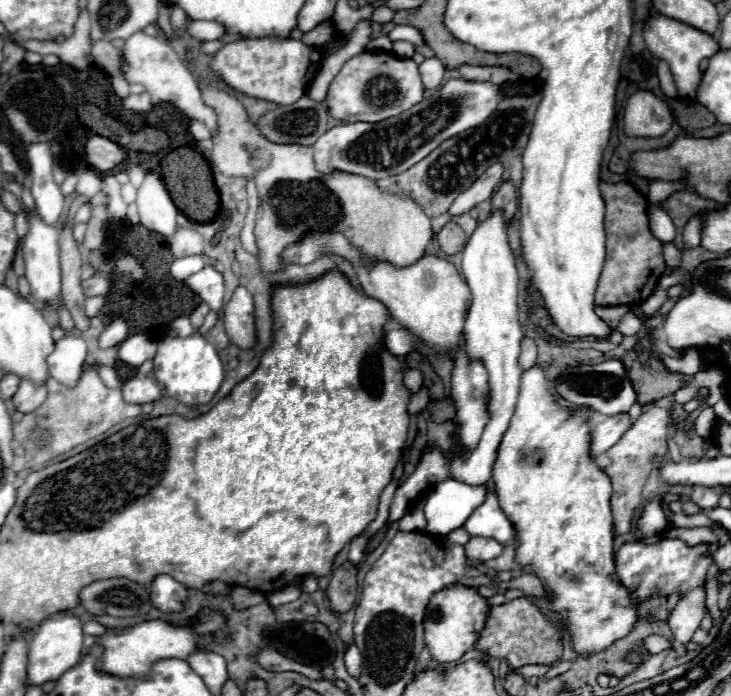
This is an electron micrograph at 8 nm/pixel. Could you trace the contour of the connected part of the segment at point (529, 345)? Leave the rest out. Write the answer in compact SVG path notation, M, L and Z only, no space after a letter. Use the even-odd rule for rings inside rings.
M524 336L524 342L522 342L522 352L520 352L520 368L522 370L528 370L536 364L536 342L528 336Z

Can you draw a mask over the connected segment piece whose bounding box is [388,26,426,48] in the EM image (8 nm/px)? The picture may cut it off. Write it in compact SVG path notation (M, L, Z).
M396 26L390 34L390 40L408 40L412 42L416 48L424 46L424 38L420 38L420 30L416 30L414 26Z

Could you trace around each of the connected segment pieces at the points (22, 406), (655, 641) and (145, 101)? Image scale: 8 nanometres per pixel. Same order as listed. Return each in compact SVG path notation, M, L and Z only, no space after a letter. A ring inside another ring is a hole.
M22 380L18 392L12 396L14 408L16 408L18 412L22 412L22 414L28 414L28 412L36 410L44 400L46 400L46 388L44 388L44 386L36 388L36 386L34 386L32 382L28 382L28 380Z
M650 636L650 638L646 638L644 644L652 654L658 654L658 652L670 648L670 642L666 638L662 638L662 636Z
M146 92L136 94L136 96L130 94L128 98L122 100L122 104L124 104L124 108L134 110L134 112L148 112L150 110L150 96Z

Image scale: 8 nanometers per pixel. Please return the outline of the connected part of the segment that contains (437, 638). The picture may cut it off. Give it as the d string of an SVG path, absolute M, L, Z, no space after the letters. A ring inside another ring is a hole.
M460 584L448 586L440 592L436 592L428 606L424 616L424 634L426 634L426 646L432 654L432 658L440 664L446 662L458 662L478 640L480 630L484 628L484 620L488 614L488 604L474 588L466 588Z

